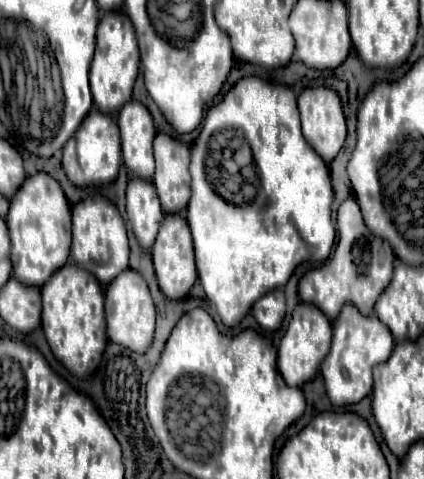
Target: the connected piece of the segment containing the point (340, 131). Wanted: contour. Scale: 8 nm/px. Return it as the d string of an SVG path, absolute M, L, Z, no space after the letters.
M307 87L299 93L297 103L299 103L299 113L301 113L305 139L329 163L331 159L335 159L335 155L339 153L339 149L343 147L345 137L347 137L345 115L343 109L341 109L339 95L329 87Z

